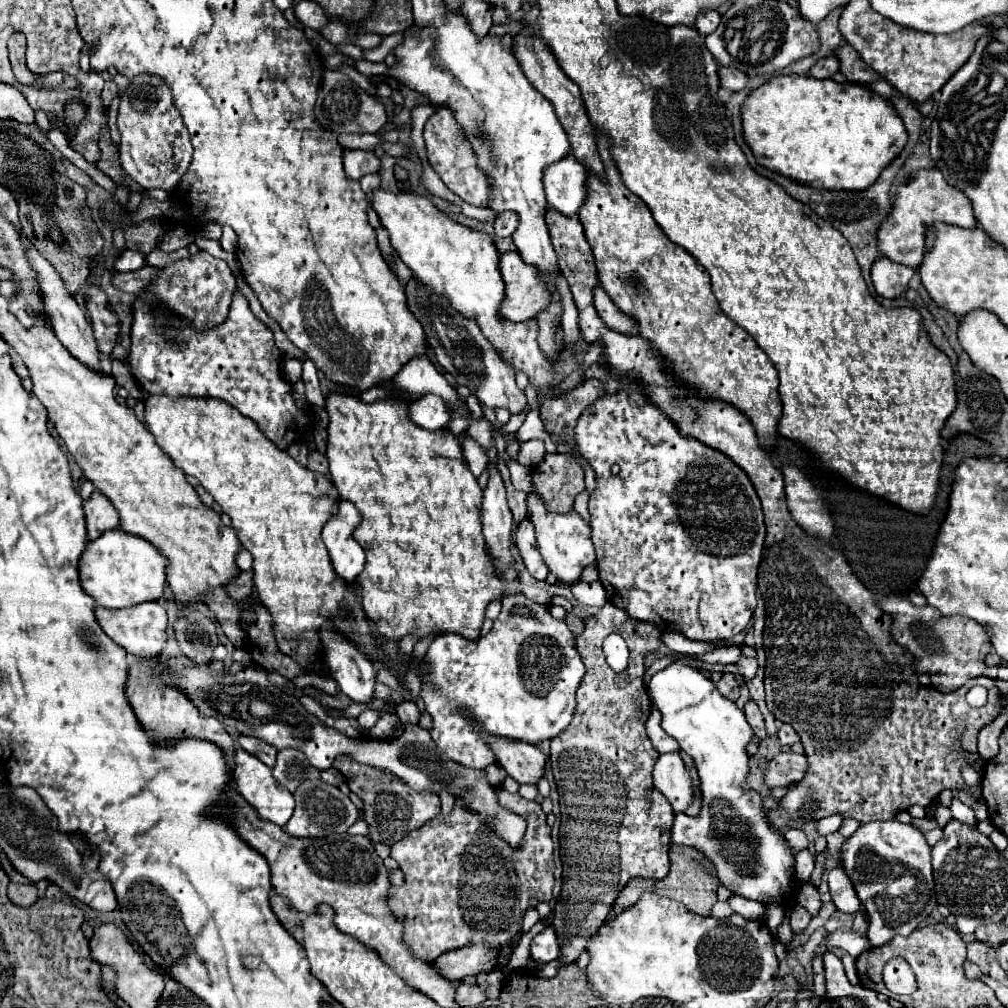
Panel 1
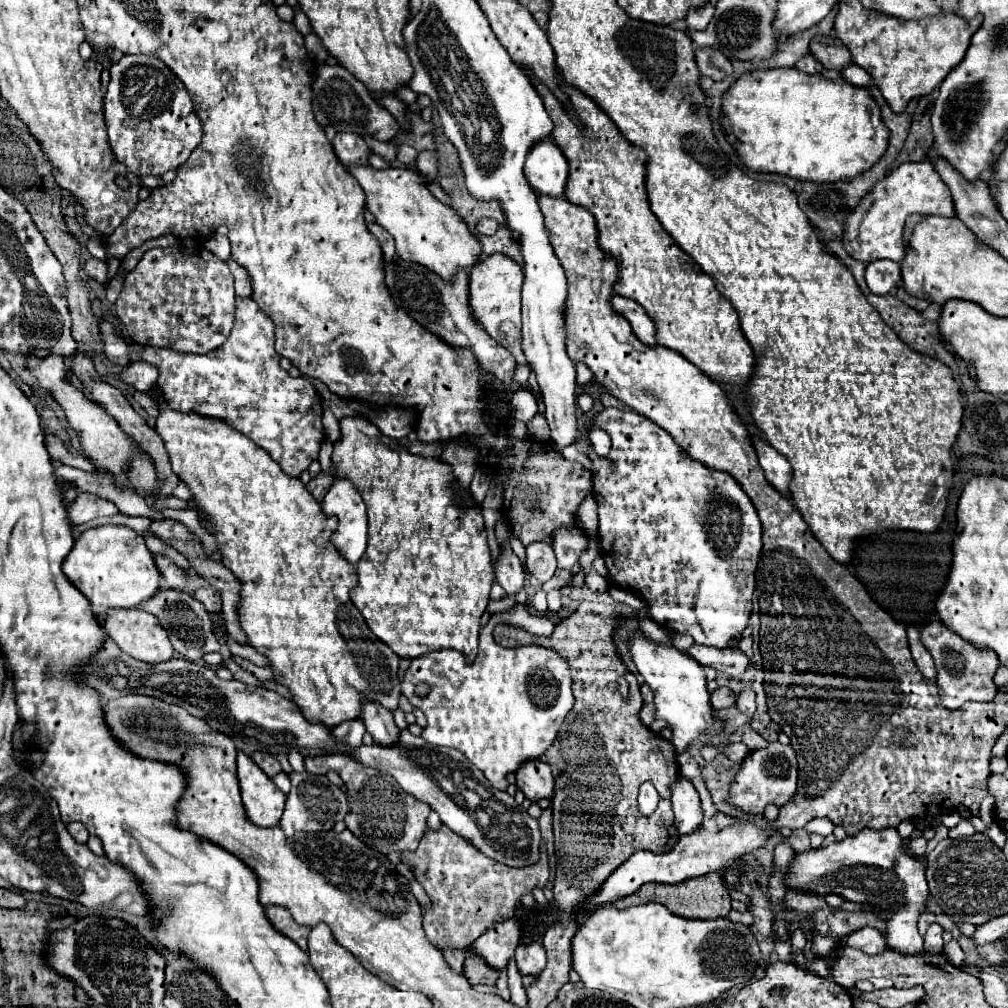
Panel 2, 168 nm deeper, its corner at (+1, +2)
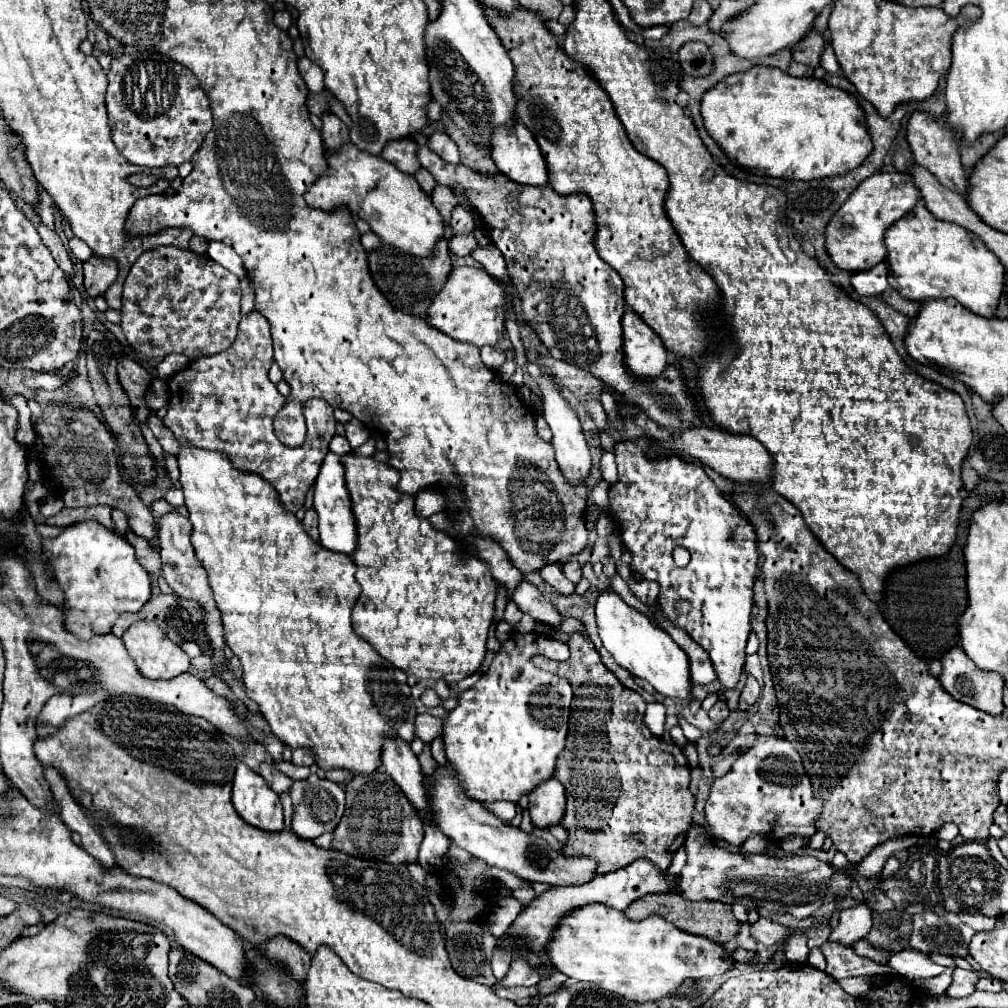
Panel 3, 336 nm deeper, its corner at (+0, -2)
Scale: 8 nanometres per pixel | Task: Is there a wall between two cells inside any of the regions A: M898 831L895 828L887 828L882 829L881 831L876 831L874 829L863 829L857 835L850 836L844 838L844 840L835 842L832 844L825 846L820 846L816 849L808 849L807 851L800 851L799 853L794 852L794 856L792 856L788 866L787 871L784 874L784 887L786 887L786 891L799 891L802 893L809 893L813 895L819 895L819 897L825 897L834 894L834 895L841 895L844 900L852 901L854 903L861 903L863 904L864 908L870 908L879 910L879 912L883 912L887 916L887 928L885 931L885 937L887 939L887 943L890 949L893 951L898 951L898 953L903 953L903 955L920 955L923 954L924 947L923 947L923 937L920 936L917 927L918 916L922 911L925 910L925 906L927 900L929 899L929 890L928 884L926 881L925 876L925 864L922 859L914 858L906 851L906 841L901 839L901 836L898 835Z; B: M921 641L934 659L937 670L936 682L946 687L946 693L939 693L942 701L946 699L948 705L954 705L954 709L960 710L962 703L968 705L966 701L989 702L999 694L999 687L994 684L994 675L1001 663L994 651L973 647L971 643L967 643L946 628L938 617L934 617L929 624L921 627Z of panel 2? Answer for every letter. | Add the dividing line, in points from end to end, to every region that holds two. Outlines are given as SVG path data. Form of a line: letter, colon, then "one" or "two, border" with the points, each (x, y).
A: one
B: one

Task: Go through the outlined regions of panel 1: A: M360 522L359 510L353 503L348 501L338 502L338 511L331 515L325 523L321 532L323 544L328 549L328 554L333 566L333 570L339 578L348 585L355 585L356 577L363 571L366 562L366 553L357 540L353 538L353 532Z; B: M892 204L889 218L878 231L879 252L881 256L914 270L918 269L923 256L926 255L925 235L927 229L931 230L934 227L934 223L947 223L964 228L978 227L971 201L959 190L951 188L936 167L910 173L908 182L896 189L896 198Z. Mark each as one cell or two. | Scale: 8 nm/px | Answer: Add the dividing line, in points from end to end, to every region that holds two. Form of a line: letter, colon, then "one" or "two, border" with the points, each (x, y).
A: one
B: one

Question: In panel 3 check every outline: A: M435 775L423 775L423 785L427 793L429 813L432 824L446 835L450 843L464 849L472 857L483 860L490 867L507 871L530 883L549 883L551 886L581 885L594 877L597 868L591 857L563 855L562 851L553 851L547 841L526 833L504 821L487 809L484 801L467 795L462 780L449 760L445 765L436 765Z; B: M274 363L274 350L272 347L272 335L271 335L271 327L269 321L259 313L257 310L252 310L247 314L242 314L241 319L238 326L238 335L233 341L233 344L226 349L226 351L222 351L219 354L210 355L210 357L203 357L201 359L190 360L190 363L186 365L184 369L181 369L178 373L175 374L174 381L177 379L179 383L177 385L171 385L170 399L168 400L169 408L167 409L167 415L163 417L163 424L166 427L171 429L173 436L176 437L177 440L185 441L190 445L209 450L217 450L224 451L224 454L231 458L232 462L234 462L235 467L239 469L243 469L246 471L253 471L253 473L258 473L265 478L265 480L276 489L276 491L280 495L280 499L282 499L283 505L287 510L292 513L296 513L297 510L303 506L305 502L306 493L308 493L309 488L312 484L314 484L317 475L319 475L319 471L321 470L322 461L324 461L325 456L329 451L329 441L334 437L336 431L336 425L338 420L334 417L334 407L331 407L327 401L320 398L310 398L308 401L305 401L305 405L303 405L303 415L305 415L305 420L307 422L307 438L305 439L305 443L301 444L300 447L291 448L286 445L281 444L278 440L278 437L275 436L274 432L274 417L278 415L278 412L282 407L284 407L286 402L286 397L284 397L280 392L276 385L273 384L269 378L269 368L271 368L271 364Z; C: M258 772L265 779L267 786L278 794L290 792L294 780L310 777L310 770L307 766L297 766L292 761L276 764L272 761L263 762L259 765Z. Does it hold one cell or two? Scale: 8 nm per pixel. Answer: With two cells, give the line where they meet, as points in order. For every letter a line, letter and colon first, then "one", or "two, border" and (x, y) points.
A: one
B: one
C: two, border (275, 764), (274, 766), (278, 770), (294, 779)

